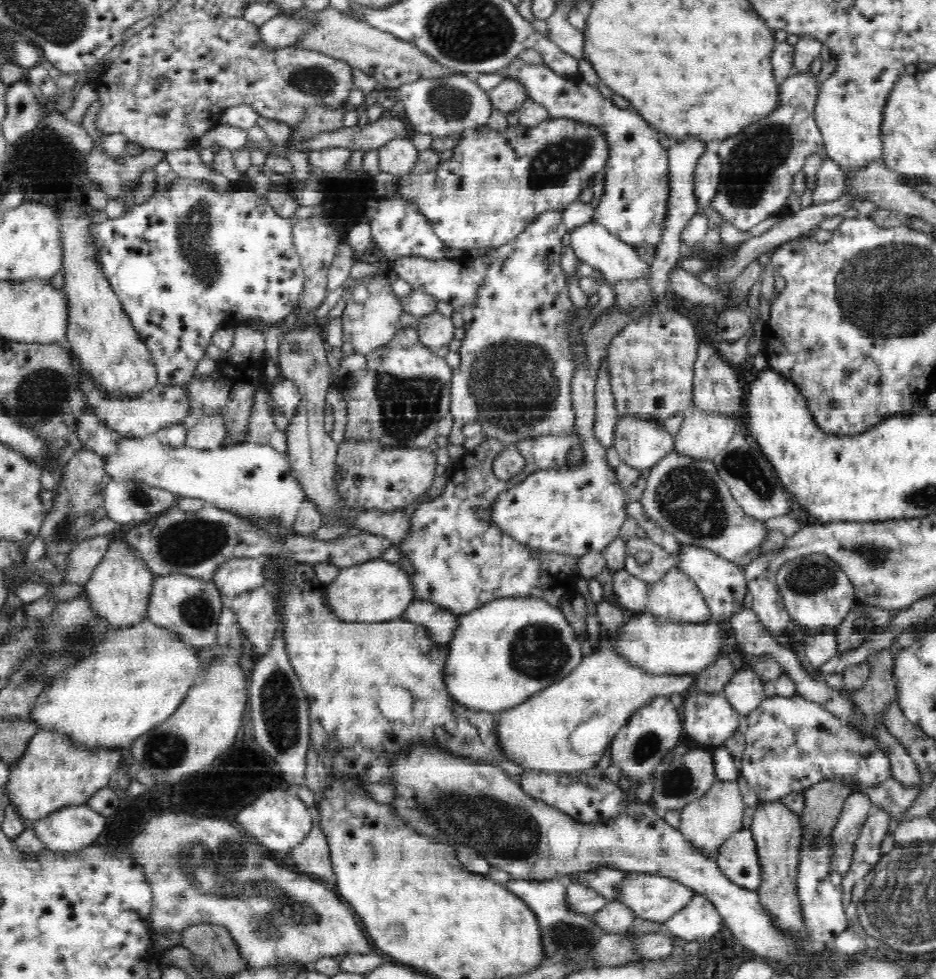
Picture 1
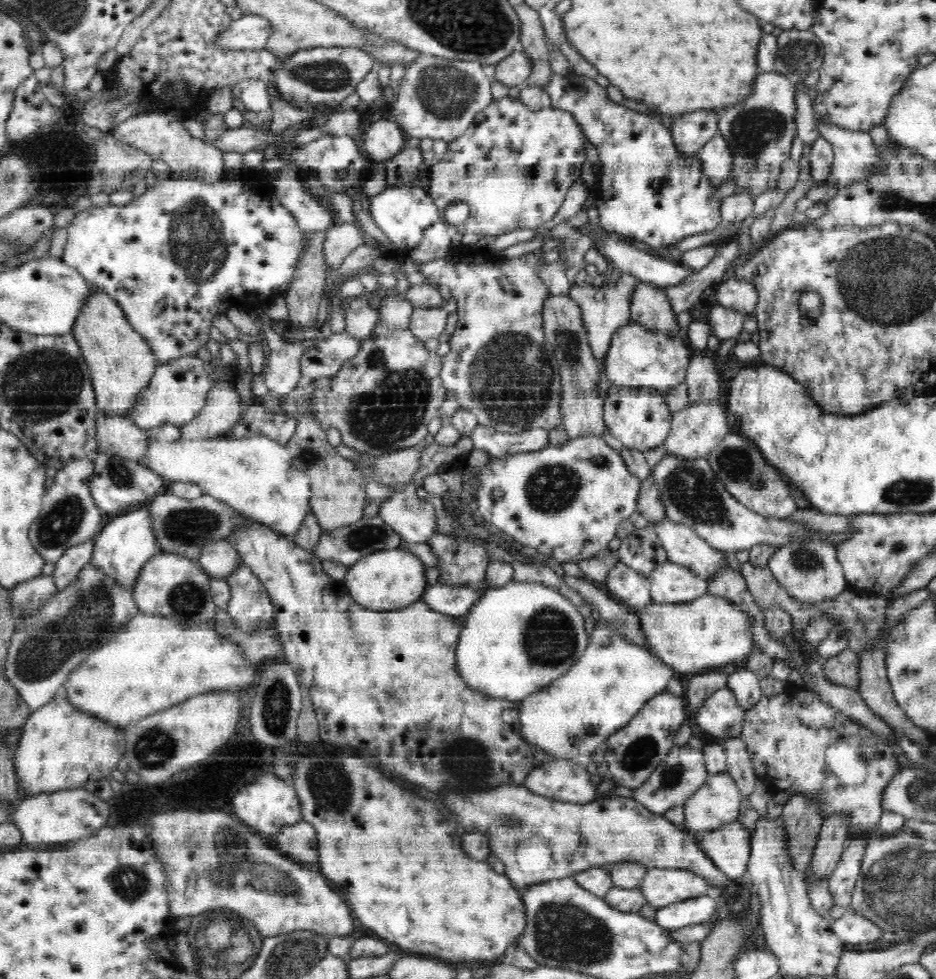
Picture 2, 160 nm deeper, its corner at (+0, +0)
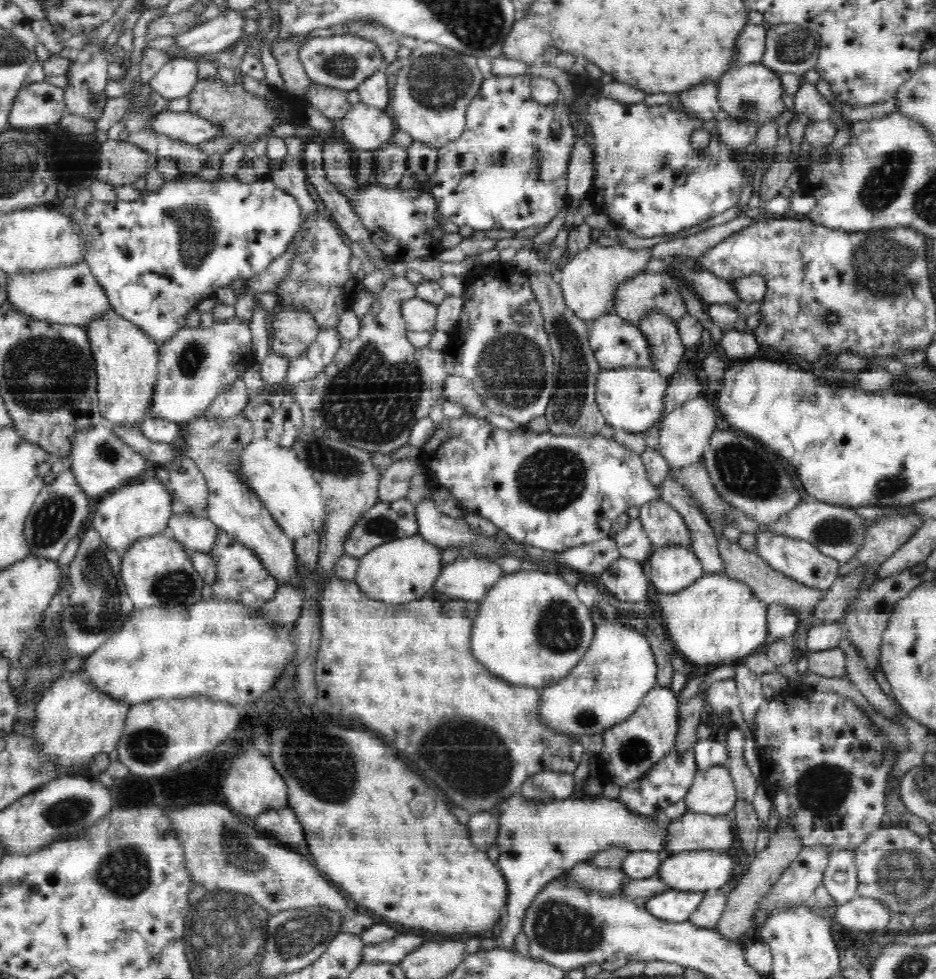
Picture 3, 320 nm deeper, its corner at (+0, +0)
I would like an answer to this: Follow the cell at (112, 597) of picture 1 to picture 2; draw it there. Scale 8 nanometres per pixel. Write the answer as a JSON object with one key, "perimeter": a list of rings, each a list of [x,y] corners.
{"perimeter":[[[150,506],[126,511],[125,514],[114,515],[96,536],[91,563],[107,576],[114,577],[118,585],[132,589],[138,576],[146,564],[159,551],[158,539],[154,536],[154,527],[150,526]]]}

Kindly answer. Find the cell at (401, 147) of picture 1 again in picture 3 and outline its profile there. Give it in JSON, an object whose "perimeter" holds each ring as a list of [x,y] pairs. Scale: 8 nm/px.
{"perimeter":[[[364,102],[351,105],[349,111],[341,119],[334,120],[334,124],[338,128],[338,134],[355,150],[374,151],[390,144],[391,136],[397,130],[391,114],[387,115],[383,109],[368,106]]]}

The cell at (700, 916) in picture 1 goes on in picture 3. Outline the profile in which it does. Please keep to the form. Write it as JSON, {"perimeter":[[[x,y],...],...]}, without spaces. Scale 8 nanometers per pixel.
{"perimeter":[[[666,890],[647,898],[646,909],[655,918],[670,923],[682,923],[690,919],[692,912],[702,904],[703,892]]]}

